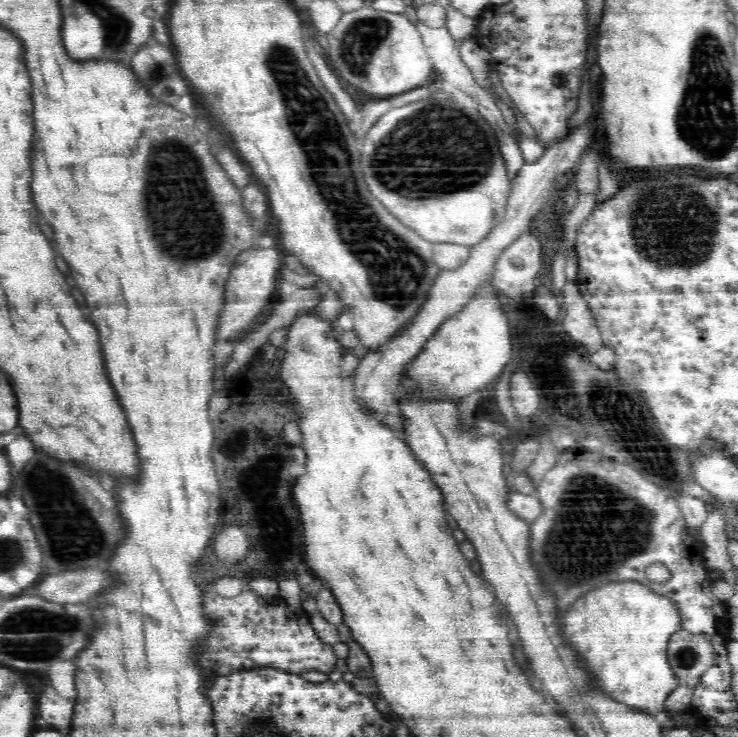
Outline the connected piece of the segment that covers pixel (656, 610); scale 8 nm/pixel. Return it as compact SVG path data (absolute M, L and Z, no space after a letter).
M626 580L606 584L586 594L584 598L576 600L565 614L565 637L570 640L574 638L572 645L586 661L588 668L598 668L598 672L602 672L602 688L606 688L606 692L620 694L618 700L622 700L622 704L634 704L636 710L640 708L660 717L665 710L666 698L680 684L668 657L669 640L674 633L682 630L680 605L672 597L658 593L640 581Z

